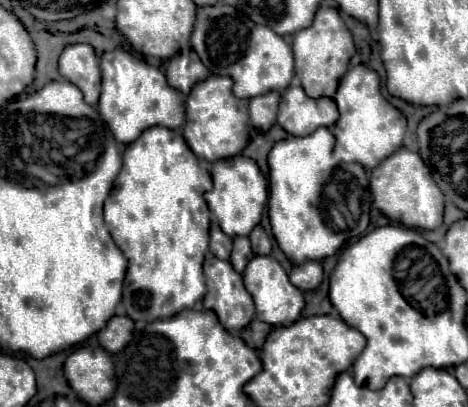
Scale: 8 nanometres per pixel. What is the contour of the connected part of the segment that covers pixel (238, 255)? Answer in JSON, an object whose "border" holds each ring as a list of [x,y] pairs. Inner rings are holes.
{"border":[[[236,237],[236,239],[234,239],[232,257],[230,257],[232,267],[234,267],[238,273],[242,273],[244,267],[246,267],[246,263],[248,263],[252,257],[254,257],[254,255],[252,255],[252,249],[250,249],[250,241],[248,241],[248,237]]]}

